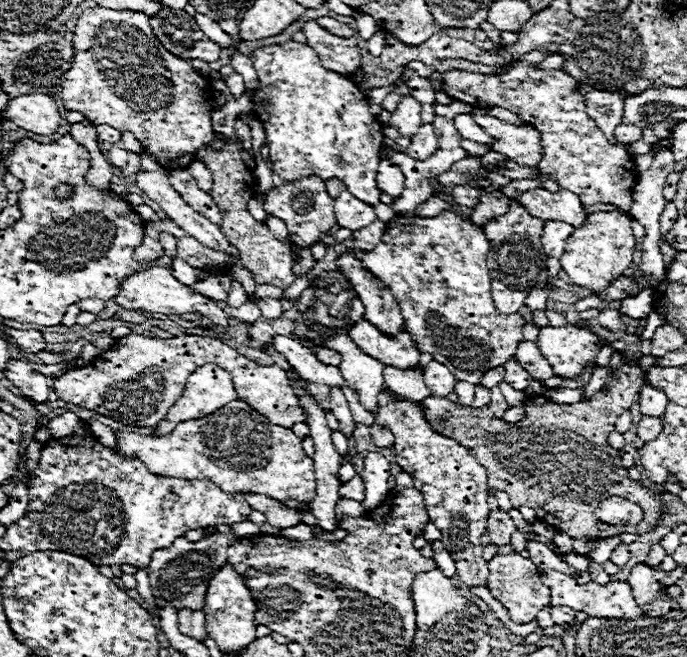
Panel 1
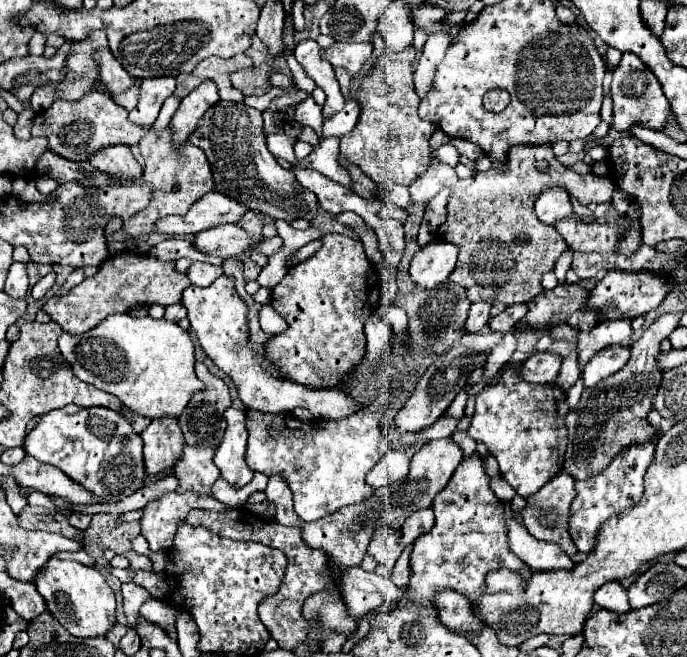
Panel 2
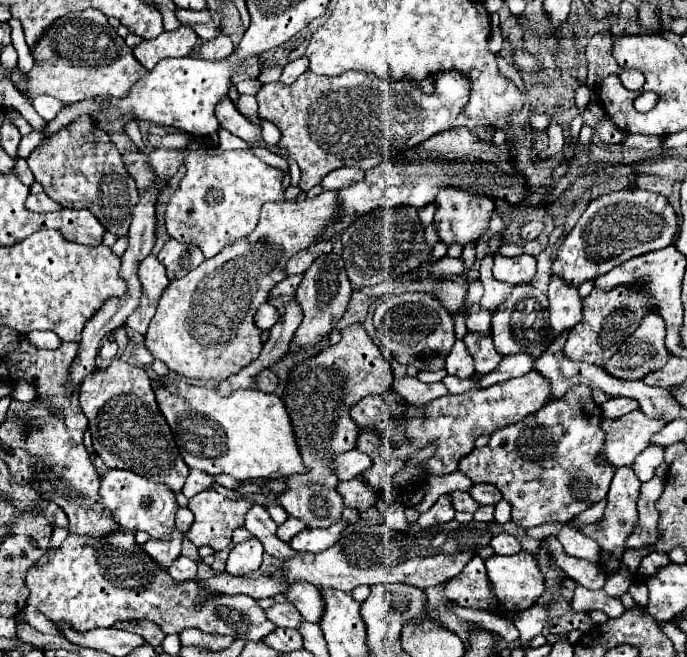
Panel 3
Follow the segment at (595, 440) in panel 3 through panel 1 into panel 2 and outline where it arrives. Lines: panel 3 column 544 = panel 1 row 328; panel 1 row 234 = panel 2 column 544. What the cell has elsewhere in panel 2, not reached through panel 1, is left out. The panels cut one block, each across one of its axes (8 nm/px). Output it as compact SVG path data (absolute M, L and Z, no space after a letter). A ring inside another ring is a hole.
M512 364L502 370L496 384L486 386L476 396L476 412L468 436L488 446L498 460L502 478L518 496L528 498L562 470L566 448L564 418L568 412L566 392L558 384L528 384L520 376L520 364Z

